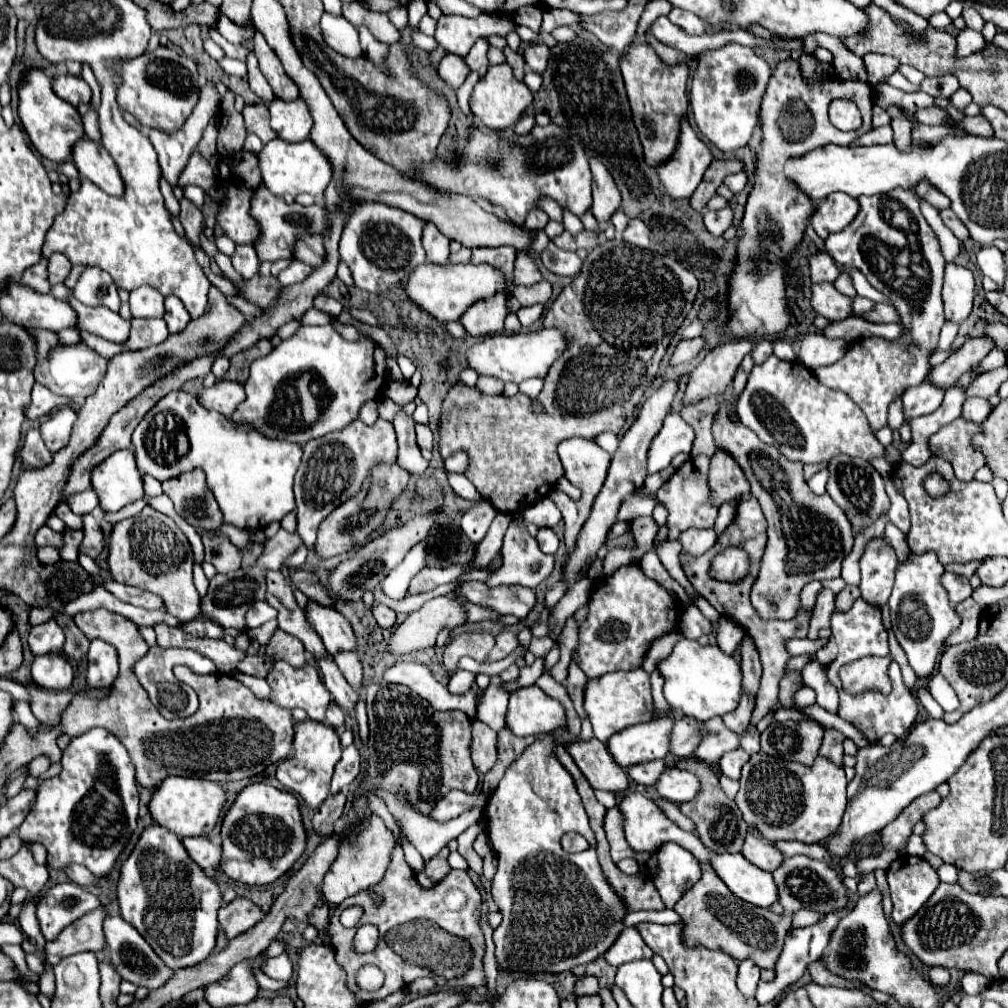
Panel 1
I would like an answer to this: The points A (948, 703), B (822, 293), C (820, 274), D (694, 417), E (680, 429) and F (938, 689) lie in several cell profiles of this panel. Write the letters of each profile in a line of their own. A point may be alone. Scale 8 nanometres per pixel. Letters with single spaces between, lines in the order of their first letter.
A F
B
C
D
E

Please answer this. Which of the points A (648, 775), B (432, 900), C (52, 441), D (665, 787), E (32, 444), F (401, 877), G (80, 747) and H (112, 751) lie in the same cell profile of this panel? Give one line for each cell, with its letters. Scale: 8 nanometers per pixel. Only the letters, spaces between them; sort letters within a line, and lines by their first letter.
A
B F
C
D
E
G H

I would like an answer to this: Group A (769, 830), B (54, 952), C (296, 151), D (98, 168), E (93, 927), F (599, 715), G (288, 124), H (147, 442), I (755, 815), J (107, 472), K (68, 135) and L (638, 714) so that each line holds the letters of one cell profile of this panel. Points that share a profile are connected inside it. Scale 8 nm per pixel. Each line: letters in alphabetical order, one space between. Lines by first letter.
A I
B E
C
D
F L
G
H
J
K

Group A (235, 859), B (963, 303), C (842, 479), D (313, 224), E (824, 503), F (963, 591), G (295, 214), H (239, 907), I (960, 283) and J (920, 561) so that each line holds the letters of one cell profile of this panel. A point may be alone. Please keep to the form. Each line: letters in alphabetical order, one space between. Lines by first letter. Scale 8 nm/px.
A
B I
C
D G
E
F
H
J

